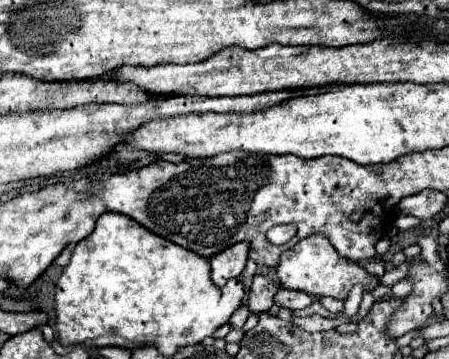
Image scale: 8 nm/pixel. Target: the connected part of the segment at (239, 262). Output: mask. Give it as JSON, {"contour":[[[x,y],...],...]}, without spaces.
{"contour":[[[241,241],[241,243],[235,243],[235,245],[227,247],[219,255],[213,255],[209,259],[209,263],[211,263],[211,281],[217,287],[223,287],[229,279],[239,277],[241,271],[245,269],[247,251],[249,251],[249,243]]]}

